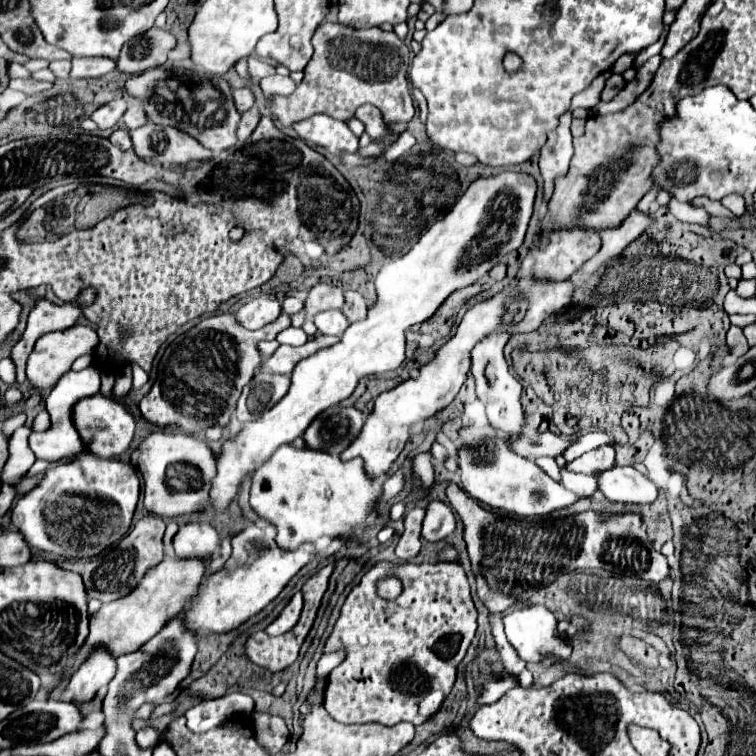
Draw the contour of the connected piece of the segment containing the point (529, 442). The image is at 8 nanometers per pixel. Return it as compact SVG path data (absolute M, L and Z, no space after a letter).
M551 431L521 433L519 437L509 437L507 443L515 453L519 453L527 459L537 459L537 457L543 457L543 455L545 457L557 457L571 445L571 441L565 441Z

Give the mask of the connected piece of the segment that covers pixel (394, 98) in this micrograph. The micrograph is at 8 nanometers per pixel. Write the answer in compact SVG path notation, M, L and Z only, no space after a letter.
M323 23L315 35L313 35L313 57L305 67L305 77L297 85L297 89L283 97L283 95L273 95L269 99L271 113L281 121L281 125L291 127L293 123L307 119L315 113L327 113L335 119L349 119L355 115L355 109L361 107L363 103L371 103L377 109L381 109L383 119L391 125L399 121L411 121L415 115L415 107L407 89L407 69L411 63L411 51L409 47L393 33L393 31L383 31L379 27L375 29L351 29L343 27L337 23Z

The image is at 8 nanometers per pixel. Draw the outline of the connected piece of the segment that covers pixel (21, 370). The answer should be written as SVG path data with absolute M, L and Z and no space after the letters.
M45 299L37 301L35 309L29 315L27 329L11 351L11 359L17 365L17 383L23 383L27 379L25 367L27 367L27 359L29 359L37 339L47 331L75 325L79 317L81 317L81 313L79 313L77 305L71 305L71 303L55 305Z

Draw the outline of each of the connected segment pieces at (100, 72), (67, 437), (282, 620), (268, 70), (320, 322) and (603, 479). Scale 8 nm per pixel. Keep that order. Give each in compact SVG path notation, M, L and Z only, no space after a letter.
M85 57L73 59L71 77L103 77L115 69L115 61L107 57Z
M93 365L83 369L83 371L79 371L79 373L67 371L59 379L59 383L53 387L49 397L45 399L45 407L47 407L47 411L51 415L51 427L45 433L41 433L41 435L37 435L35 431L29 435L29 447L31 447L31 451L35 453L37 459L55 463L55 461L61 461L61 459L71 457L71 455L75 455L75 453L85 449L79 433L75 433L75 427L71 425L71 409L73 409L75 401L79 401L85 395L93 395L99 389L101 389L101 373Z
M295 593L293 599L289 601L289 605L281 611L281 615L279 615L265 631L267 631L269 635L281 635L281 633L289 631L289 629L299 621L301 609L303 609L303 595L301 595L301 593Z
M249 57L247 61L249 61L249 73L251 73L251 77L263 79L263 77L275 73L275 67L273 65L269 65L269 63L265 63L265 61L257 59L257 57Z
M323 311L319 315L315 315L315 325L321 333L325 335L343 335L345 329L349 327L349 321L347 317L341 313L341 311Z
M613 467L599 475L599 491L609 501L619 503L653 503L659 495L659 489L635 467Z

